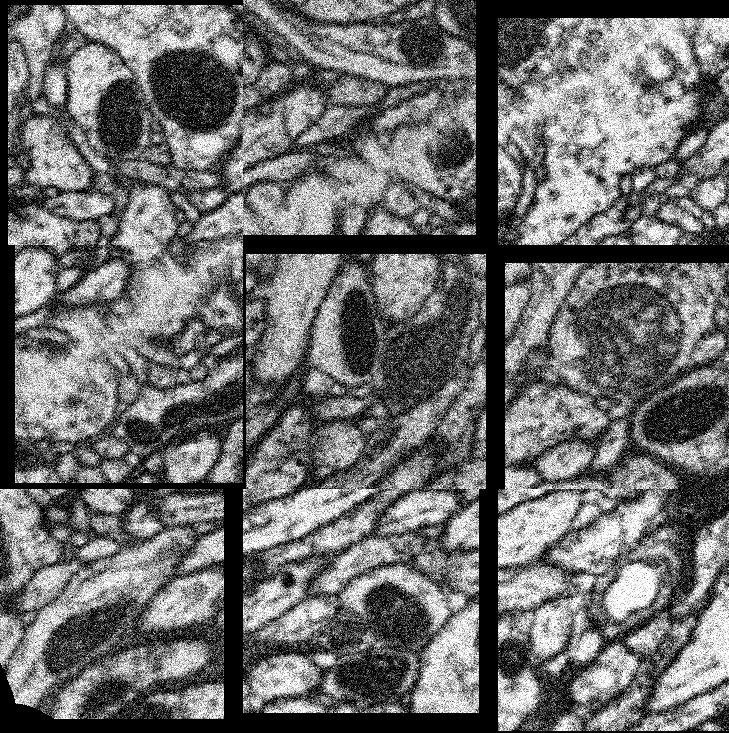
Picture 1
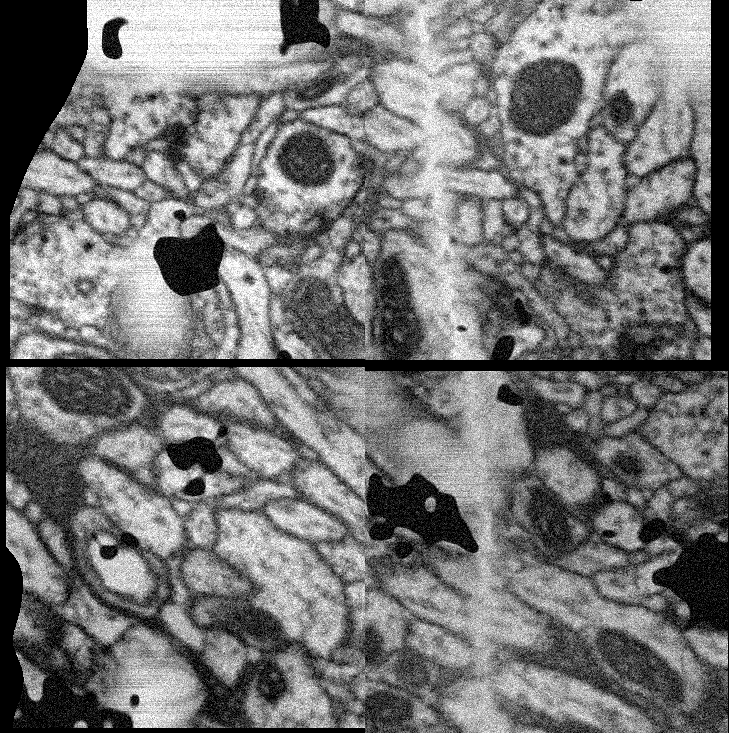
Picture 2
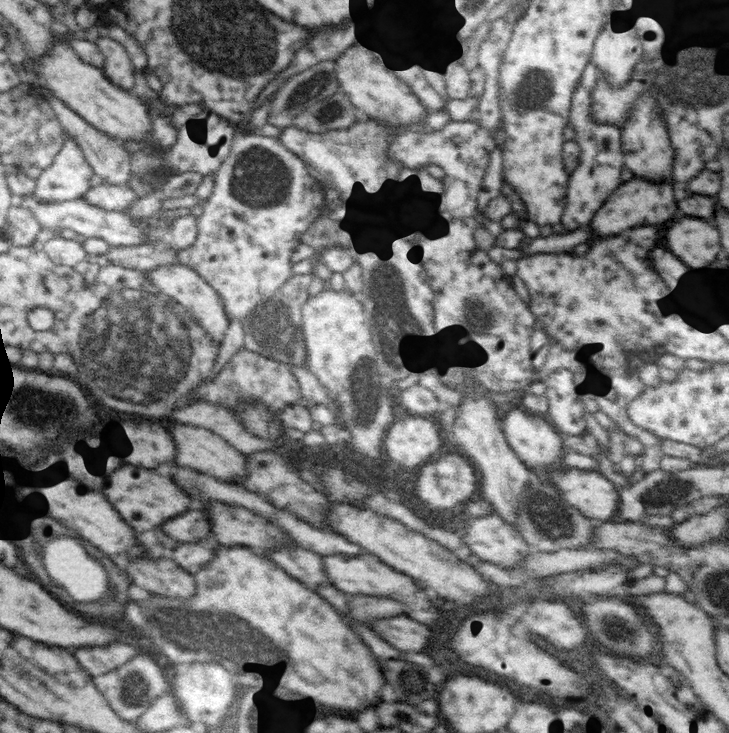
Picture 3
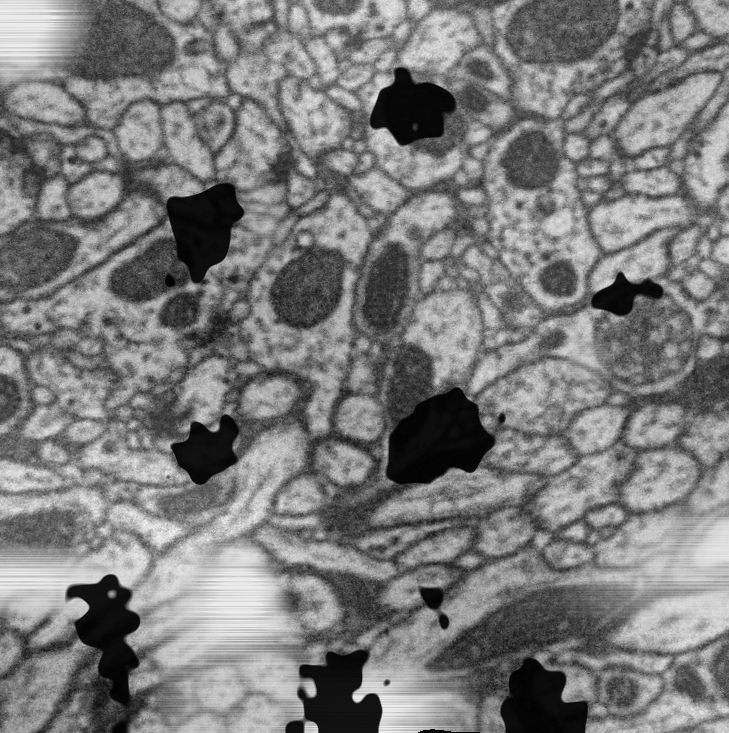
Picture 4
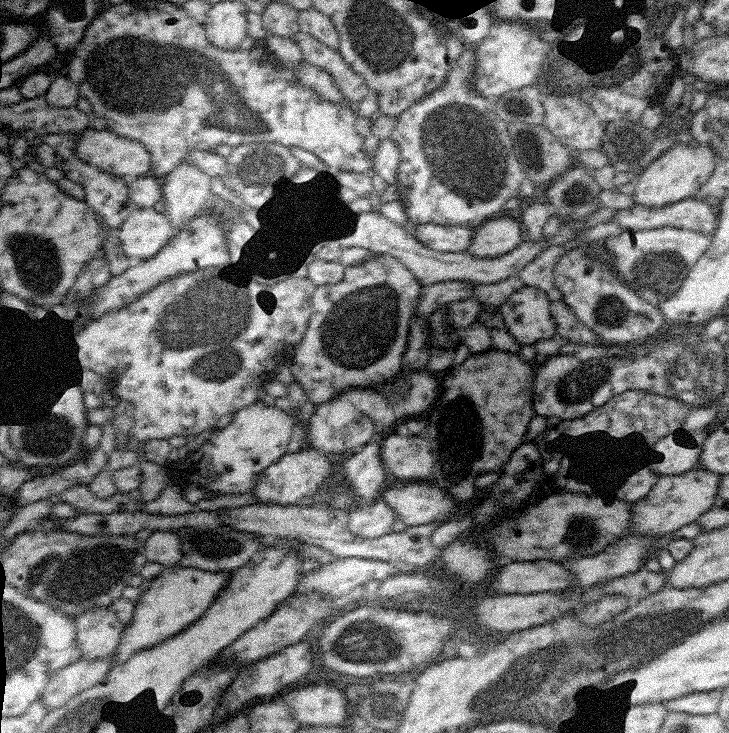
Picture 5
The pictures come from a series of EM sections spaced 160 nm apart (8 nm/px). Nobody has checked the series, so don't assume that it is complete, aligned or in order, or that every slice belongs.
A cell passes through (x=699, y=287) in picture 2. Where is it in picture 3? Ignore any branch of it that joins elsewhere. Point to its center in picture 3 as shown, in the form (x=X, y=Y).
(x=693, y=242)

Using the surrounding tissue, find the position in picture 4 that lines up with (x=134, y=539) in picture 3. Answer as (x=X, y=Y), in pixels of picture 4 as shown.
(x=636, y=531)

